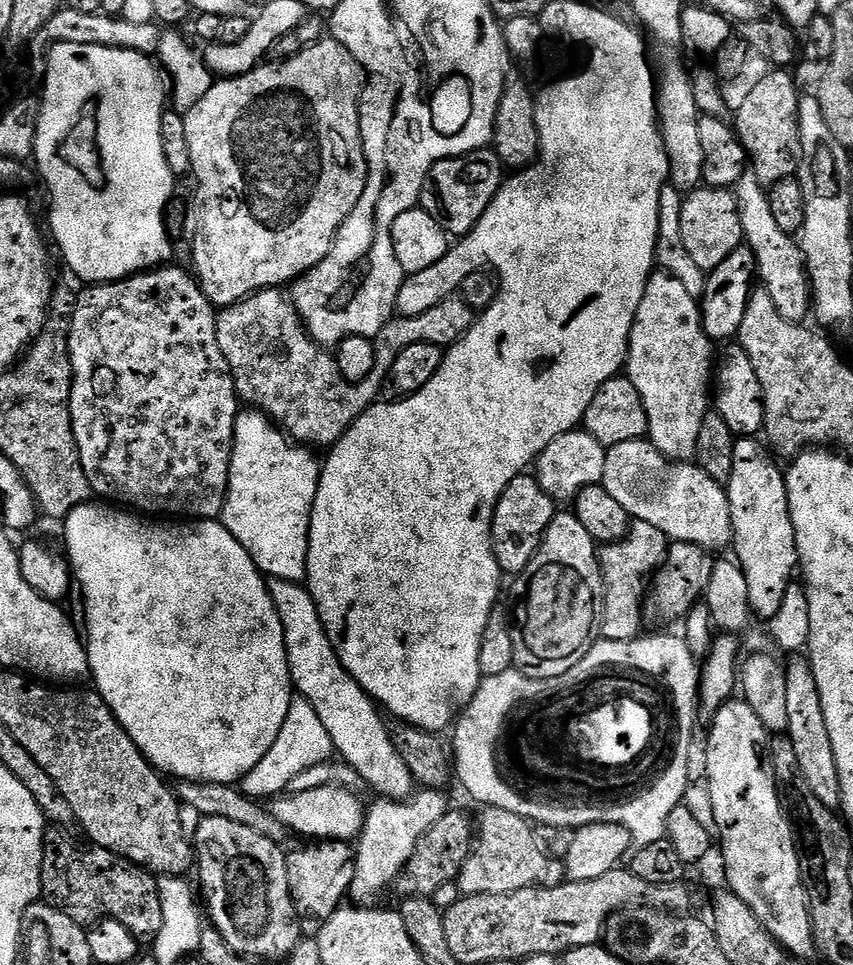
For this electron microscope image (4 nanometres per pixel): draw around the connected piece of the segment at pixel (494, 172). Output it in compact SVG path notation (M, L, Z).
M491 147L456 156L452 160L439 160L422 186L419 207L429 212L449 237L464 238L475 233L478 222L500 193L500 186L505 179L505 166Z

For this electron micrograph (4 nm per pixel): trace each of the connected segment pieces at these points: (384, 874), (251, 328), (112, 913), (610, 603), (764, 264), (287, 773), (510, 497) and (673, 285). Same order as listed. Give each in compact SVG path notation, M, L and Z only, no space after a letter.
M426 788L417 791L403 802L398 800L377 799L376 805L367 809L364 817L364 829L360 832L358 843L355 845L356 873L350 893L350 900L356 906L372 906L376 899L387 888L395 885L400 872L410 862L418 842L450 811L450 804L444 797L443 791L435 788Z
M266 288L263 292L256 292L229 308L220 308L216 313L216 333L218 346L222 346L222 354L232 371L236 383L236 395L245 405L259 410L283 430L293 441L304 446L317 444L323 450L331 449L350 430L350 426L360 417L367 408L377 403L376 396L385 387L388 378L388 369L392 367L394 358L406 350L406 346L419 344L438 344L441 346L456 346L467 337L468 331L474 323L474 309L462 298L449 298L434 310L418 316L403 316L388 321L388 325L375 337L376 365L374 370L362 382L350 383L342 378L342 370L338 370L335 355L325 345L309 336L304 327L298 310L292 305L287 295L283 296L280 288Z
M52 830L45 835L42 866L40 867L40 894L43 903L52 908L60 908L78 923L91 926L97 920L117 920L134 934L141 942L151 941L162 930L162 902L160 901L160 885L153 873L145 868L138 868L123 860L105 848L87 846L79 848L72 840L67 840L65 833Z
M633 520L626 535L613 544L605 544L599 549L600 573L604 579L604 598L598 612L598 632L605 640L634 640L641 635L644 620L640 617L640 603L646 600L646 585L650 578L665 565L669 554L670 541L658 526L650 526L650 522Z
M755 171L745 172L744 177L735 186L736 201L740 204L742 230L746 237L747 247L756 255L756 273L759 283L770 294L778 314L786 322L803 325L804 320L813 311L812 282L808 279L808 269L804 259L804 249L789 233L778 226L773 211L770 210L769 189L761 184Z
M297 695L286 714L282 730L278 730L278 738L274 738L274 746L266 750L266 758L262 758L262 762L258 762L254 770L244 775L242 790L252 800L269 801L286 793L294 778L311 767L325 763L333 752L332 739L330 734L326 734L326 726L322 726L322 718L318 718L318 710L314 710L312 703L304 696Z
M525 474L514 478L514 482L502 490L502 498L498 498L492 519L492 549L494 558L498 558L501 573L508 575L509 572L512 578L516 578L526 570L526 566L530 566L532 559L540 553L540 543L557 511L557 501L542 490L535 475Z
M653 271L634 318L626 378L638 390L642 406L646 406L647 439L670 460L688 462L695 457L699 431L710 411L710 389L714 384L712 348L714 342L704 329L698 300L671 273Z

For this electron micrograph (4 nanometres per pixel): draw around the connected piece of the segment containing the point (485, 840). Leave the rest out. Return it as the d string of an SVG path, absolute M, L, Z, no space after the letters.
M485 807L478 820L478 835L472 845L472 852L466 858L458 877L458 887L466 896L476 896L479 892L486 894L510 894L514 890L527 888L553 888L565 883L566 868L557 857L551 856L544 849L537 829L529 821L518 814L507 813L506 810Z

